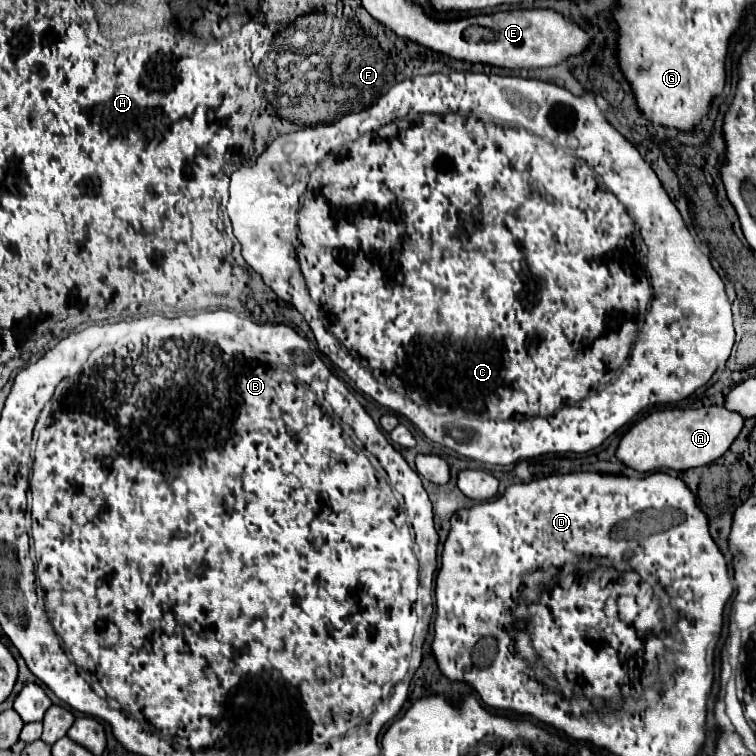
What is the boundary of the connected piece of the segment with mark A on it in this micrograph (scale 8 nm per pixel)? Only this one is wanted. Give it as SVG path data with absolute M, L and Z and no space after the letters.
M700 407L700 409L664 409L654 411L646 419L638 421L620 439L616 459L638 473L652 471L688 471L708 465L722 457L738 433L744 427L744 419L738 413L730 413L724 407Z

